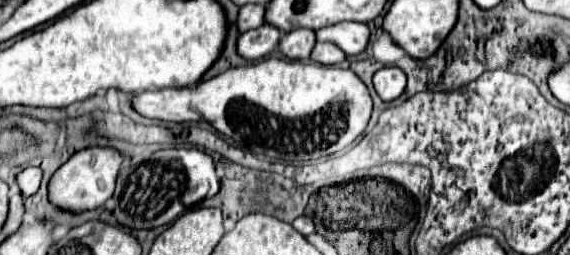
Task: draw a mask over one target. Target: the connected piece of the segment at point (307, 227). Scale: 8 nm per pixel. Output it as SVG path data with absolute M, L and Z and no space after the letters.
M301 215L301 217L297 217L295 221L293 221L293 227L301 233L301 235L311 235L313 231L315 231L315 227L313 227L313 221L309 219L309 217L305 217L305 215Z

